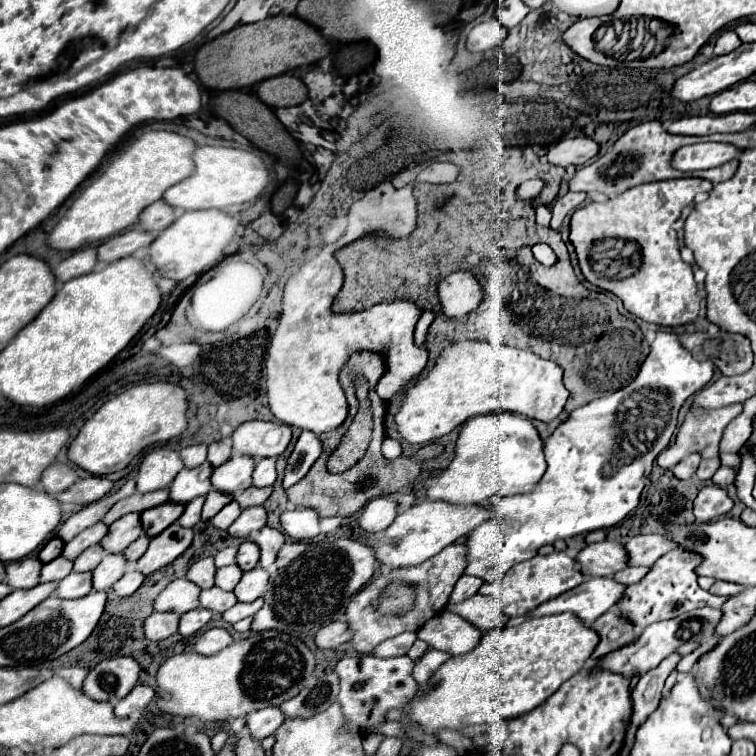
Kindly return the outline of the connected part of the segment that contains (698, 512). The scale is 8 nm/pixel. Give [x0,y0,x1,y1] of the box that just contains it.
[695,487,733,523]

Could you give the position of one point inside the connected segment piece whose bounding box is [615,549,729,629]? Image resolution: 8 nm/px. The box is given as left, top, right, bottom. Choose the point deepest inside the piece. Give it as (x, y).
(670, 589)

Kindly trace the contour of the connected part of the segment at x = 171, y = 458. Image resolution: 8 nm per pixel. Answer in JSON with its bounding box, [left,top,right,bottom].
[137,447,181,493]

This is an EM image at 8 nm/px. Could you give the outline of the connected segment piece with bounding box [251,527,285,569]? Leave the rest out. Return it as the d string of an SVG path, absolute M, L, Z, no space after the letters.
M263 527L261 531L257 531L257 533L251 535L251 541L259 545L259 549L261 549L259 565L261 565L263 569L267 569L267 567L271 567L271 565L275 563L277 553L279 553L281 545L285 543L285 537L283 537L283 533L277 531L277 529Z

